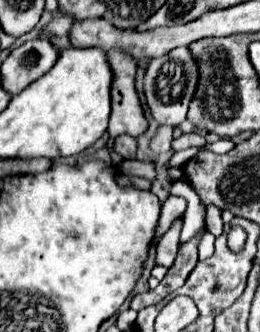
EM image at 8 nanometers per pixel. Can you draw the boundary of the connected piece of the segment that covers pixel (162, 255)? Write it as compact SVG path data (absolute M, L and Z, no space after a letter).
M175 219L171 229L161 237L159 245L157 245L157 263L171 267L173 259L177 257L177 249L179 249L179 233L183 227L183 219Z

